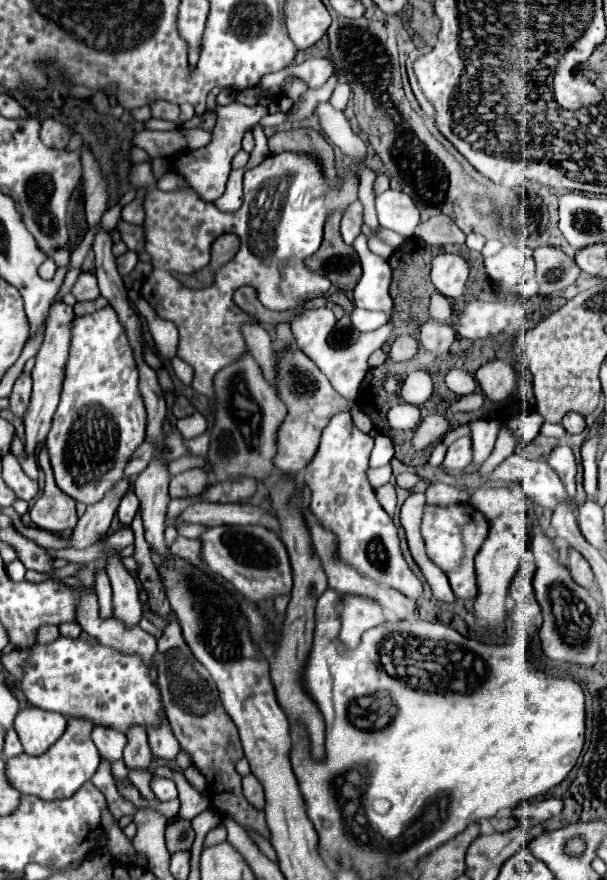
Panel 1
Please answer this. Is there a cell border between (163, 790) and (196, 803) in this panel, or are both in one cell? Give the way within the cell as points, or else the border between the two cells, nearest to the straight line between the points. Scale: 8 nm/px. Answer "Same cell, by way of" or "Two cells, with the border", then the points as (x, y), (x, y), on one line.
Two cells, with the border (153, 777), (169, 778), (170, 780), (173, 780), (176, 783), (178, 789), (178, 797), (176, 801)

